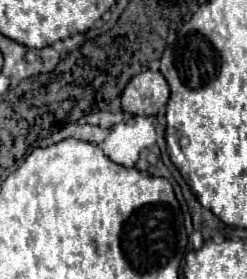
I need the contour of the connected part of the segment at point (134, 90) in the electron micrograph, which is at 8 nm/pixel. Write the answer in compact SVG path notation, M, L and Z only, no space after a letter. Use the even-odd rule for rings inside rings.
M140 72L122 92L122 110L140 116L156 116L168 98L170 88L160 72Z

